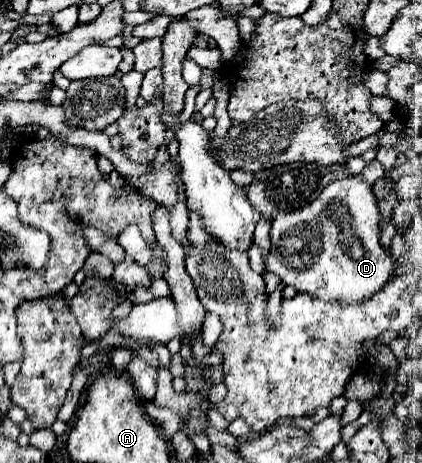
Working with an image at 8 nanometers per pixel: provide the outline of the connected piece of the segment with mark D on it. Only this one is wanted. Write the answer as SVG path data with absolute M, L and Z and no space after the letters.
M347 176L327 184L317 200L311 204L291 210L287 214L277 214L271 222L271 248L265 258L265 272L279 276L283 284L295 286L299 292L315 294L323 300L343 300L343 302L361 302L373 296L383 284L389 282L395 270L395 258L385 252L379 244L379 214L377 200L371 192L371 186L363 176Z

